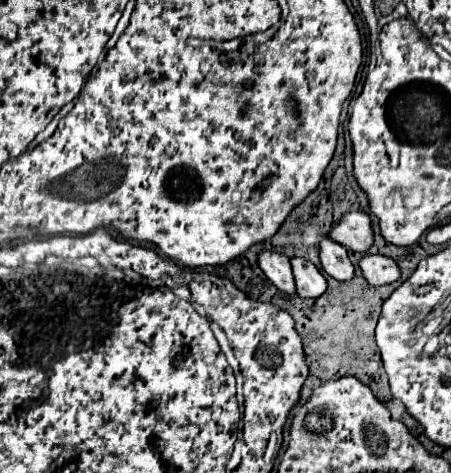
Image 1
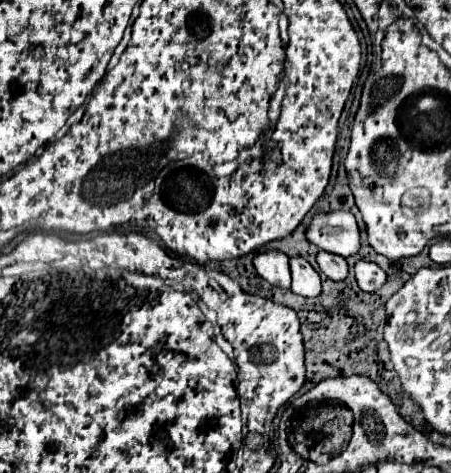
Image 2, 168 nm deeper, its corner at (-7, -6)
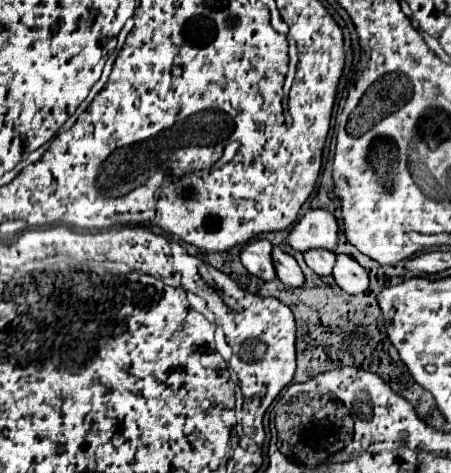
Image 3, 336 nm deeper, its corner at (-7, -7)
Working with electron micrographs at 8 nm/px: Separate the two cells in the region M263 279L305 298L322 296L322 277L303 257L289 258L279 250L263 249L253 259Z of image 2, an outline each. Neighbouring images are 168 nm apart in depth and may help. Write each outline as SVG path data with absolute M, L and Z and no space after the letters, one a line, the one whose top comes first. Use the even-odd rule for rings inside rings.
M263 249L253 259L253 266L263 279L271 285L290 290L292 273L290 258L279 250Z
M303 257L290 258L292 283L290 291L305 298L322 296L322 277Z

